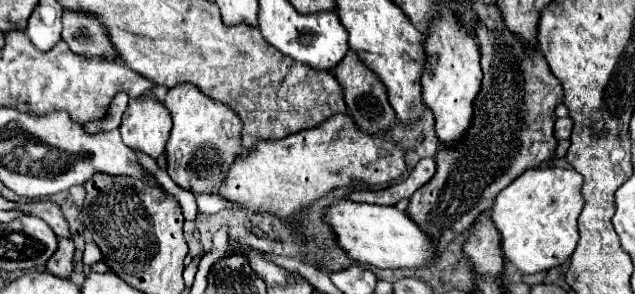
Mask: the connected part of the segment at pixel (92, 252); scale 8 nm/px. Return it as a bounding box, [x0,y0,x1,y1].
[84,242,102,266]

